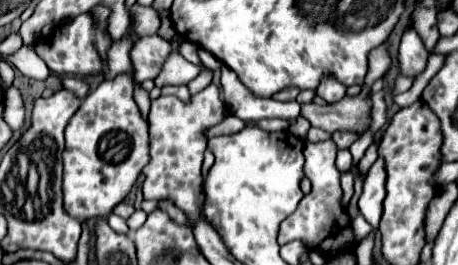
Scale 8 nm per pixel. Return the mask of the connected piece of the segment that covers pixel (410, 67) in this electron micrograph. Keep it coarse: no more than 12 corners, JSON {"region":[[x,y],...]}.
{"region":[[409,30],[399,46],[399,72],[415,78],[425,70],[429,52]]}

